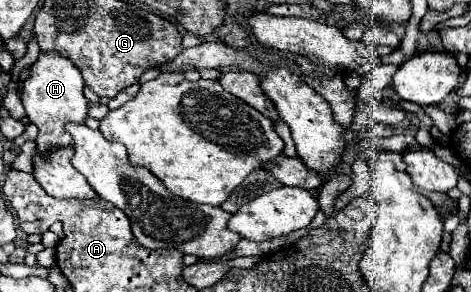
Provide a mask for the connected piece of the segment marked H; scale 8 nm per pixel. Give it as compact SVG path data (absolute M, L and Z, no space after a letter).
M56 51L40 53L36 63L30 65L30 75L22 83L22 105L28 119L40 129L36 145L38 153L50 151L50 147L72 147L72 137L64 131L64 123L84 123L88 117L88 101L82 95L84 79L80 69Z

